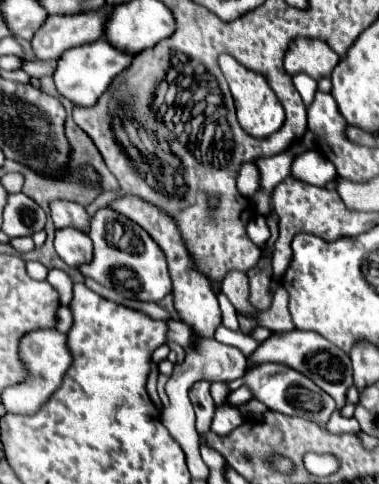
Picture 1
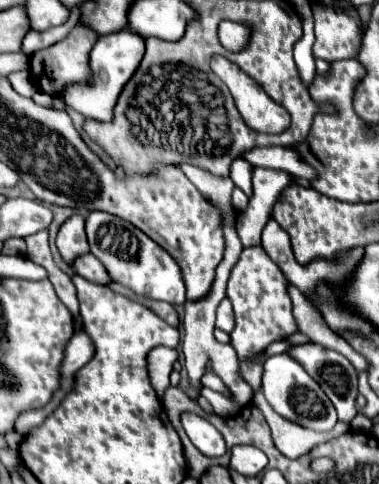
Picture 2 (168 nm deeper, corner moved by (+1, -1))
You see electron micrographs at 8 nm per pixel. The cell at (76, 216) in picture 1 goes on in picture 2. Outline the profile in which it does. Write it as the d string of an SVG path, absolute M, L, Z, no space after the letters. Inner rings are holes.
M74 213L70 219L66 219L58 231L56 245L64 257L66 263L72 263L74 257L88 253L88 239L84 231L84 217Z

